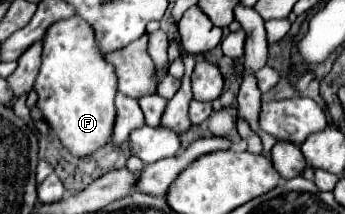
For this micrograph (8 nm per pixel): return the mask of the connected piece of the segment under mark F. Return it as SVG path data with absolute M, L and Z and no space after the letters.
M73 16L49 28L43 38L43 64L33 88L39 94L37 106L45 122L77 158L109 144L115 124L113 98L117 94L117 76L115 68L101 56L95 32L85 20Z

